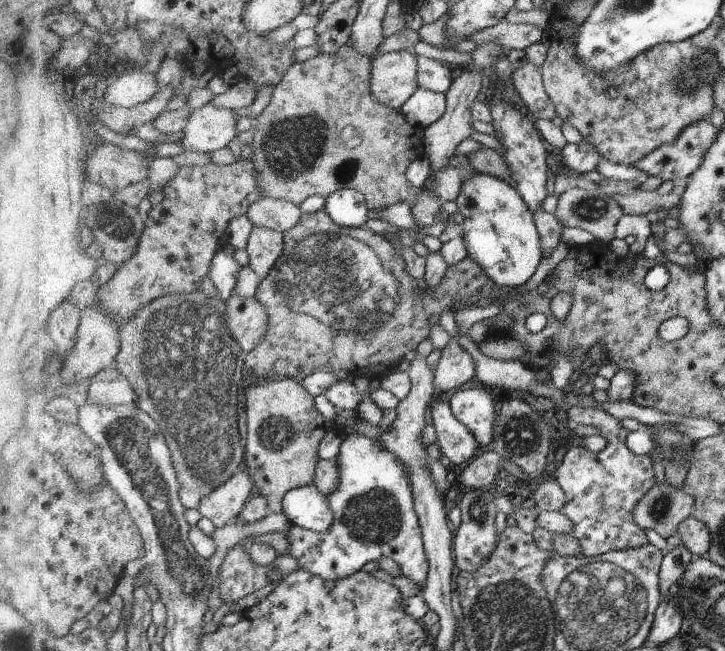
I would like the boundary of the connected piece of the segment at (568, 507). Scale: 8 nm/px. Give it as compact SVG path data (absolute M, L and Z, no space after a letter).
M572 406L566 412L569 422L577 425L592 425L600 428L600 435L606 438L608 444L604 450L594 454L586 448L570 447L558 464L555 480L566 496L566 505L560 510L574 524L571 536L581 545L581 556L593 558L611 551L629 550L644 547L648 538L644 530L639 528L632 517L636 504L654 487L655 473L651 458L648 455L638 455L628 448L629 431L621 426L621 422L602 408L580 408Z

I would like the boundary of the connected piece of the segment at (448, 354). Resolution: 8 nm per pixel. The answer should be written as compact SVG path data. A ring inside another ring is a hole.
M451 337L449 344L441 352L440 362L434 368L436 393L471 384L475 376L475 363L471 355L460 346L459 337Z

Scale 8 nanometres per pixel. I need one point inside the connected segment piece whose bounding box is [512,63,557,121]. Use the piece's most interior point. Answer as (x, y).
(528, 81)

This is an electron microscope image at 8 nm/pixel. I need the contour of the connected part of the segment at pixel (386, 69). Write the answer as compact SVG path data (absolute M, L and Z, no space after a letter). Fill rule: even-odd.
M399 51L374 57L371 62L371 96L378 103L394 110L402 106L419 89L417 82L418 62L413 51Z

